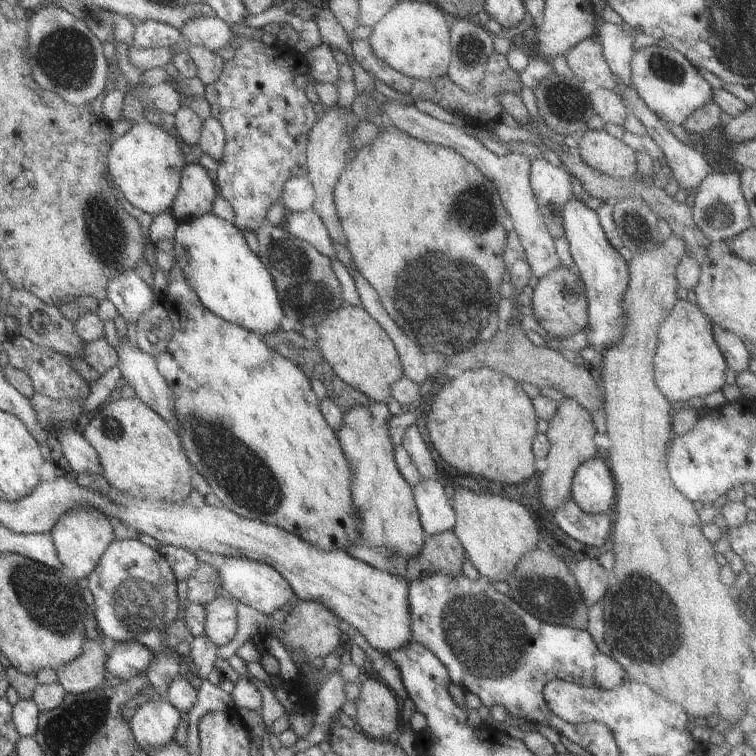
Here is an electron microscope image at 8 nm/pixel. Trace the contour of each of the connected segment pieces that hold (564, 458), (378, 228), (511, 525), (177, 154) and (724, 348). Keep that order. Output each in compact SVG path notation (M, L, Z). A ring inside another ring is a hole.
M569 397L558 403L558 411L548 424L549 428L545 433L549 443L549 452L545 457L548 464L546 464L544 472L539 472L538 482L535 483L538 500L548 514L554 515L561 505L571 500L571 487L576 470L595 456L598 448L593 439L597 429L588 410Z
M388 121L382 126L384 128L379 130L379 134L369 144L353 150L348 165L338 178L333 191L333 204L348 250L352 255L353 265L366 282L376 290L382 307L394 324L409 340L420 347L424 355L435 352L440 352L442 355L462 353L470 345L491 340L501 326L497 309L501 300L499 287L502 276L506 272L503 253L507 244L507 234L511 228L508 212L498 195L494 182L483 176L472 162L466 161L456 150L417 140Z
M458 488L449 504L455 513L453 532L465 556L476 567L481 577L490 580L505 581L524 554L543 544L542 536L530 512L522 504L496 496L490 490L472 492Z
M145 120L115 136L106 164L108 174L124 198L134 208L153 216L169 210L178 193L185 166L179 141Z
M713 325L713 336L729 369L736 372L736 375L748 371L751 355L742 340L719 328L719 325Z

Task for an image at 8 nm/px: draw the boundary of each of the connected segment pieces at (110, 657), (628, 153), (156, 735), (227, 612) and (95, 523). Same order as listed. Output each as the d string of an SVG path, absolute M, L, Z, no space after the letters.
M131 639L116 641L116 645L108 652L104 667L110 680L132 679L146 672L153 658L149 648Z
M585 128L581 134L576 154L587 166L607 176L633 179L637 172L637 159L632 148L604 130Z
M154 697L134 710L127 724L140 748L163 747L172 741L180 722L179 711L164 700Z
M224 592L224 599L213 599L205 605L203 634L218 647L228 645L237 628L236 605L238 602Z
M73 509L66 512L59 520L56 525L48 533L52 543L54 544L56 550L56 559L62 568L58 570L62 571L64 569L72 572L73 582L80 582L86 579L87 575L96 567L98 560L102 557L105 549L114 541L114 528L116 527L116 520L110 521L106 516L101 513L90 511L89 509Z

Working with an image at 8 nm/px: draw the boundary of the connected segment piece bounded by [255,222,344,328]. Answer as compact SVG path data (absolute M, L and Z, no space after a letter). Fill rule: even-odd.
M268 223L261 225L256 231L258 237L258 259L264 264L273 279L279 300L281 301L285 317L296 322L302 322L304 327L314 327L322 321L332 310L343 303L342 286L335 277L328 257L319 254L310 244L291 236L285 228Z

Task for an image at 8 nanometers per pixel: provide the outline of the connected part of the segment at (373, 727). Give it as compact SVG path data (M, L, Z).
M368 673L363 676L355 703L358 709L357 729L370 734L374 739L387 738L402 722L401 701L375 674Z

